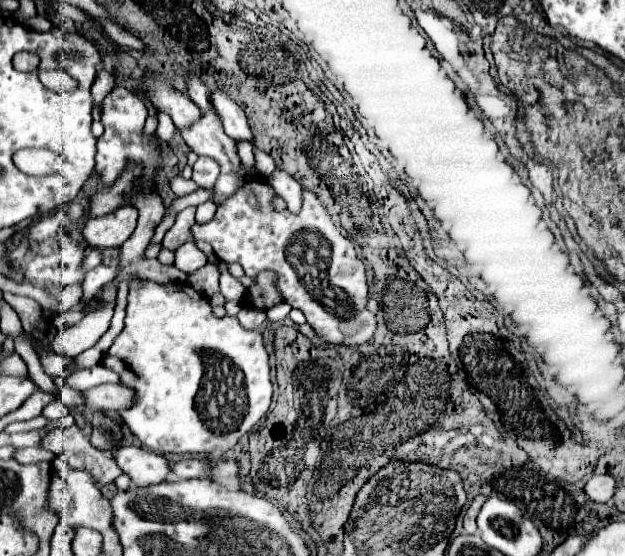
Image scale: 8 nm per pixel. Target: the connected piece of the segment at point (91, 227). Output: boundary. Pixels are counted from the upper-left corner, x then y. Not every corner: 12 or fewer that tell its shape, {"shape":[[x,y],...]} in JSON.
{"shape":[[122,206],[90,218],[82,230],[98,248],[122,246],[138,210]]}

